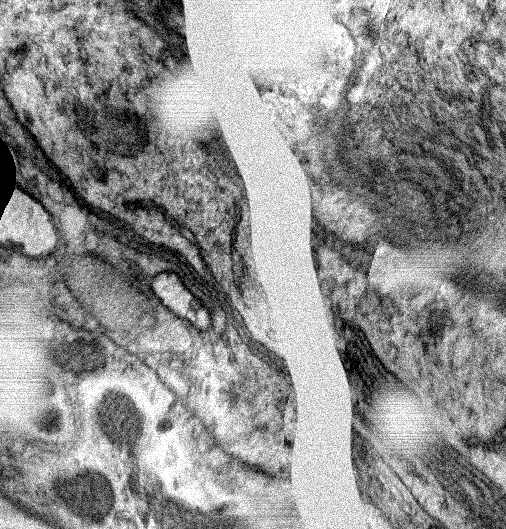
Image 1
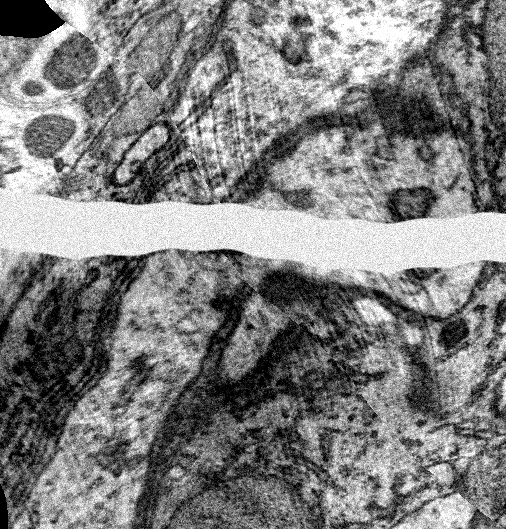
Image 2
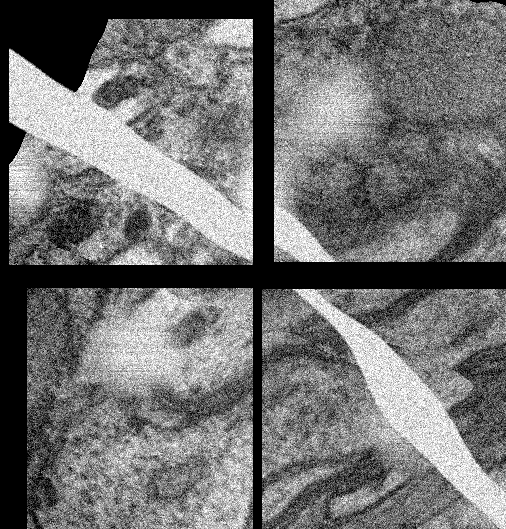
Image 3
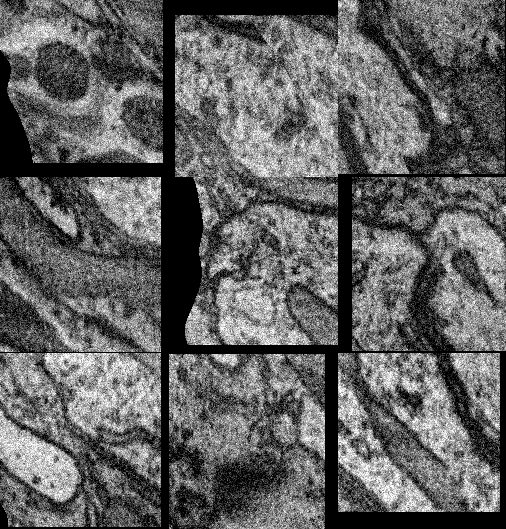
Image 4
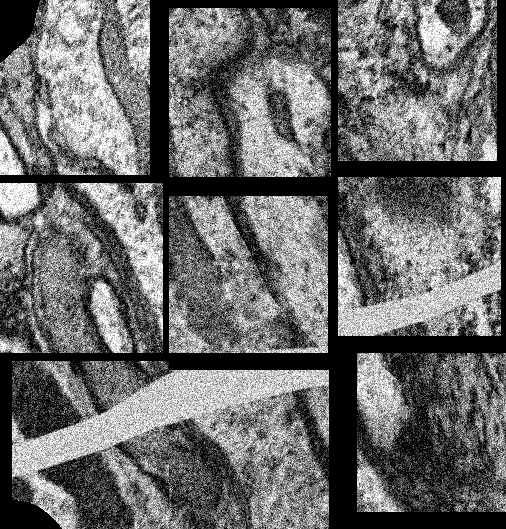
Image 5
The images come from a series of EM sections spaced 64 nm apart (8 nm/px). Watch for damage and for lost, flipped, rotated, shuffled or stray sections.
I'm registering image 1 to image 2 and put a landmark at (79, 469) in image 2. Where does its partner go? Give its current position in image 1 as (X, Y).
(433, 372)

